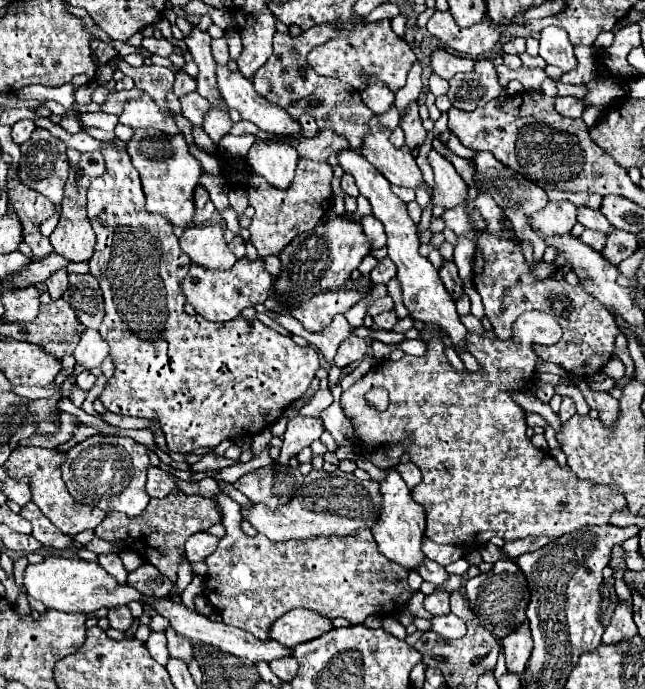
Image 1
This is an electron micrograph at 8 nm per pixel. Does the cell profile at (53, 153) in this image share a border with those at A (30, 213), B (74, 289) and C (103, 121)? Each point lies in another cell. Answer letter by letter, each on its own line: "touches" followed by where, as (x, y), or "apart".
A: touches (37, 192)
B: apart
C: apart

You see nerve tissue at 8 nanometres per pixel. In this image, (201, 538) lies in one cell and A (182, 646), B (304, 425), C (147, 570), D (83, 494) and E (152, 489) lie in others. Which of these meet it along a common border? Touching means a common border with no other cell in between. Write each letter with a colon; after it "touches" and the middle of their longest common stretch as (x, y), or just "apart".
A: apart
B: apart
C: apart
D: apart
E: apart

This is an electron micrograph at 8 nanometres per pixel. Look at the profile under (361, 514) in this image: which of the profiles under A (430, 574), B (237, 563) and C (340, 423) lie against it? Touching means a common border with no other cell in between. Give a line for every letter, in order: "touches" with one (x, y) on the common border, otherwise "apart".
A: apart
B: touches (312, 537)
C: apart

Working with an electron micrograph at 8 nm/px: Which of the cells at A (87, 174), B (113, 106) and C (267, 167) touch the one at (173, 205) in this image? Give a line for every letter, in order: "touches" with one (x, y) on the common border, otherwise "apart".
A: apart
B: apart
C: apart

